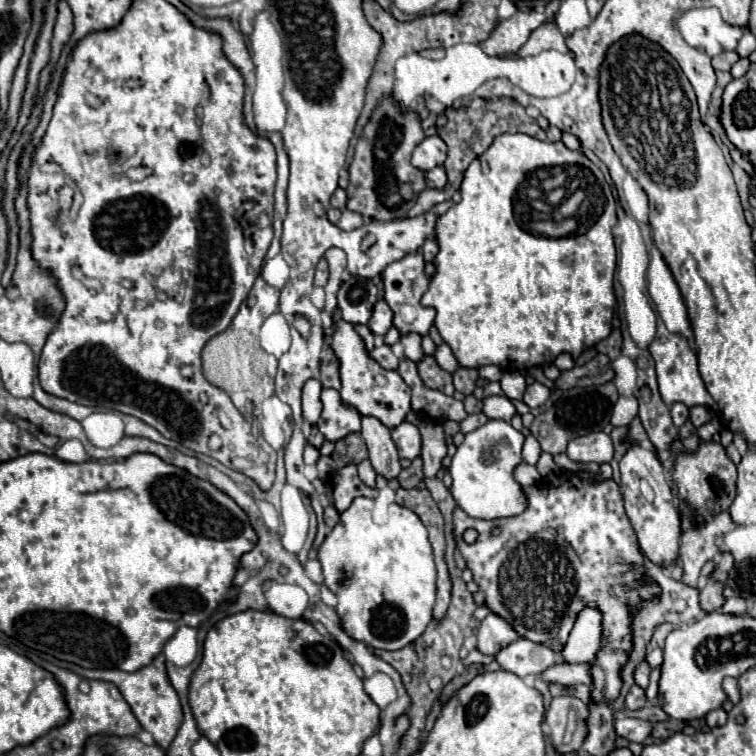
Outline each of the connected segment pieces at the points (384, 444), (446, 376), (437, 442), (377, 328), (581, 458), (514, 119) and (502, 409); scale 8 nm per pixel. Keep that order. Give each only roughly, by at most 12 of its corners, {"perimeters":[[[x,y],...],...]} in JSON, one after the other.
{"perimeters":[[[371,416],[361,436],[373,470],[385,480],[401,472],[391,432]],[[433,356],[417,362],[425,386],[453,396],[453,376]],[[441,424],[419,426],[425,478],[435,478],[447,454]],[[385,300],[375,304],[367,326],[375,336],[385,336],[393,326]],[[591,432],[569,442],[573,462],[605,464],[613,444],[605,432]],[[507,98],[447,110],[443,190],[425,190],[407,216],[449,200],[467,166],[499,134],[547,140],[545,130]],[[507,396],[485,398],[487,418],[509,422],[517,414]]]}

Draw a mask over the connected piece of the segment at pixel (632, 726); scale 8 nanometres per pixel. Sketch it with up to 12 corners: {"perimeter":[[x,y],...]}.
{"perimeter":[[617,718],[615,732],[629,742],[643,742],[651,722]]}

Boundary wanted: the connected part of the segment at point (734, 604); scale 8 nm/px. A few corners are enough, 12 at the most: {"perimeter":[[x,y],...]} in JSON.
{"perimeter":[[727,598],[721,606],[729,614],[745,614],[743,598]]}

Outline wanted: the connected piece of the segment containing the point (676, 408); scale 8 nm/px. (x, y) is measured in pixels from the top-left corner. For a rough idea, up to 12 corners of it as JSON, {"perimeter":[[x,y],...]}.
{"perimeter":[[681,402],[671,406],[671,418],[681,428],[689,418],[689,408]]}

